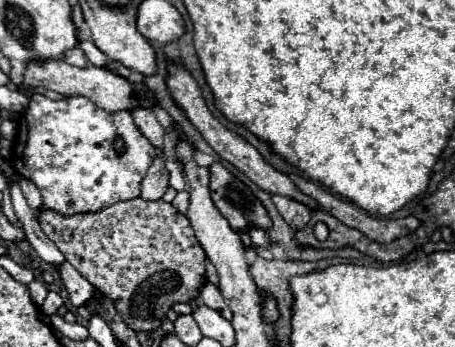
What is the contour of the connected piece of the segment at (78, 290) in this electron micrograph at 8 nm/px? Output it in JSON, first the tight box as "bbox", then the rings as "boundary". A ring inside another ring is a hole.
{"bbox":[58,262,98,308],"boundary":[[[68,262],[62,264],[62,268],[60,268],[58,272],[60,272],[60,276],[62,276],[64,284],[66,284],[66,290],[68,290],[68,294],[70,294],[70,300],[74,302],[76,308],[88,304],[92,298],[98,296],[98,290],[96,290],[86,278],[82,278],[82,276],[74,270],[72,264],[68,264]]]}

